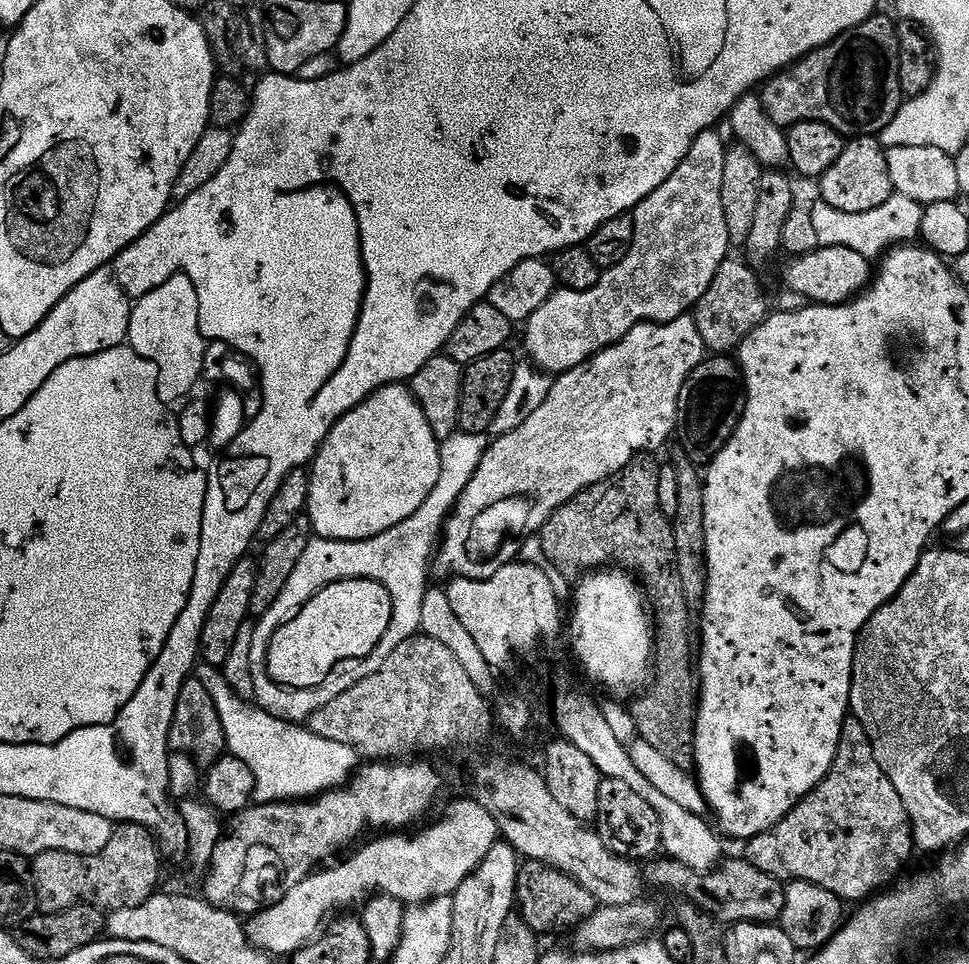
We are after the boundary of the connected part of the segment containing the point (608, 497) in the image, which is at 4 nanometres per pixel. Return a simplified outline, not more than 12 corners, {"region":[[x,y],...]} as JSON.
{"region":[[634,458],[540,529],[549,565],[615,566],[654,605],[639,739],[696,767],[694,614],[661,465]]}

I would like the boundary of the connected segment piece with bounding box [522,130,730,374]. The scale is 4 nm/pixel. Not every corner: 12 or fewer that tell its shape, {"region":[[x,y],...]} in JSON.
{"region":[[698,134],[590,290],[523,325],[541,372],[687,316],[729,259],[726,146]]}

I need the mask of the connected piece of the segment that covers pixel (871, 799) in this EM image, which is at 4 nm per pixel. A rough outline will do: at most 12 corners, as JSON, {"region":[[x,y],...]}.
{"region":[[862,722],[828,777],[747,841],[785,882],[867,901],[914,853]]}

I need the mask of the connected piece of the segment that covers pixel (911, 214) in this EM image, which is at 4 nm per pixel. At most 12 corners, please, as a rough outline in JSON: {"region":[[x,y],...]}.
{"region":[[895,192],[846,214],[821,200],[810,211],[821,247],[869,260],[919,237],[925,209]]}

